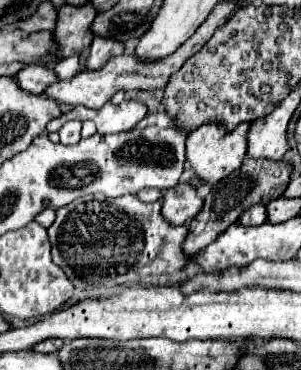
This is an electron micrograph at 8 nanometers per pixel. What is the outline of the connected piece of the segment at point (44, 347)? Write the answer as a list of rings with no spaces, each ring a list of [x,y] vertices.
[[[53,338],[53,340],[43,340],[43,342],[35,344],[33,350],[35,350],[35,352],[41,352],[41,354],[49,354],[49,352],[57,352],[61,346],[63,346],[63,340]]]

